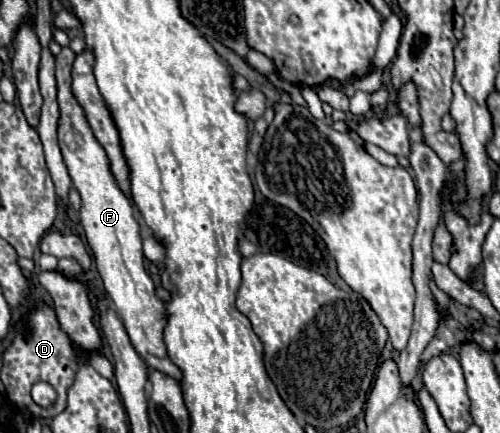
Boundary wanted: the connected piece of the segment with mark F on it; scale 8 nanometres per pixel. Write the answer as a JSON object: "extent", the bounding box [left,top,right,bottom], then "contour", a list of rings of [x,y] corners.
{"extent":[55,48,181,380],"contour":[[[63,48],[55,58],[55,74],[57,74],[57,102],[59,102],[59,148],[63,152],[63,162],[69,170],[73,186],[81,194],[81,224],[85,228],[87,244],[95,256],[97,270],[101,274],[105,292],[115,304],[115,312],[125,324],[125,330],[131,338],[133,348],[147,362],[147,366],[169,374],[179,380],[181,370],[171,364],[167,358],[167,350],[163,344],[163,302],[155,296],[155,286],[149,274],[145,272],[145,258],[141,252],[141,228],[135,216],[135,208],[131,206],[125,192],[121,192],[111,166],[107,152],[97,144],[93,130],[89,128],[85,110],[77,104],[77,98],[71,90],[71,70],[75,52],[71,48]]]}

